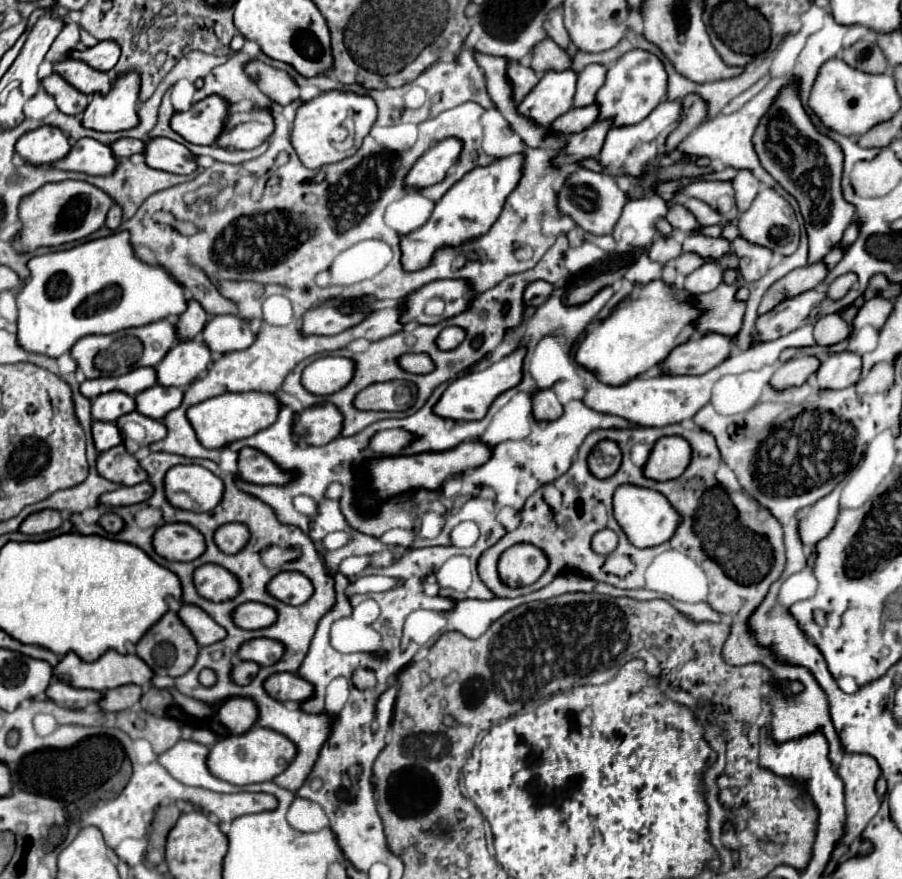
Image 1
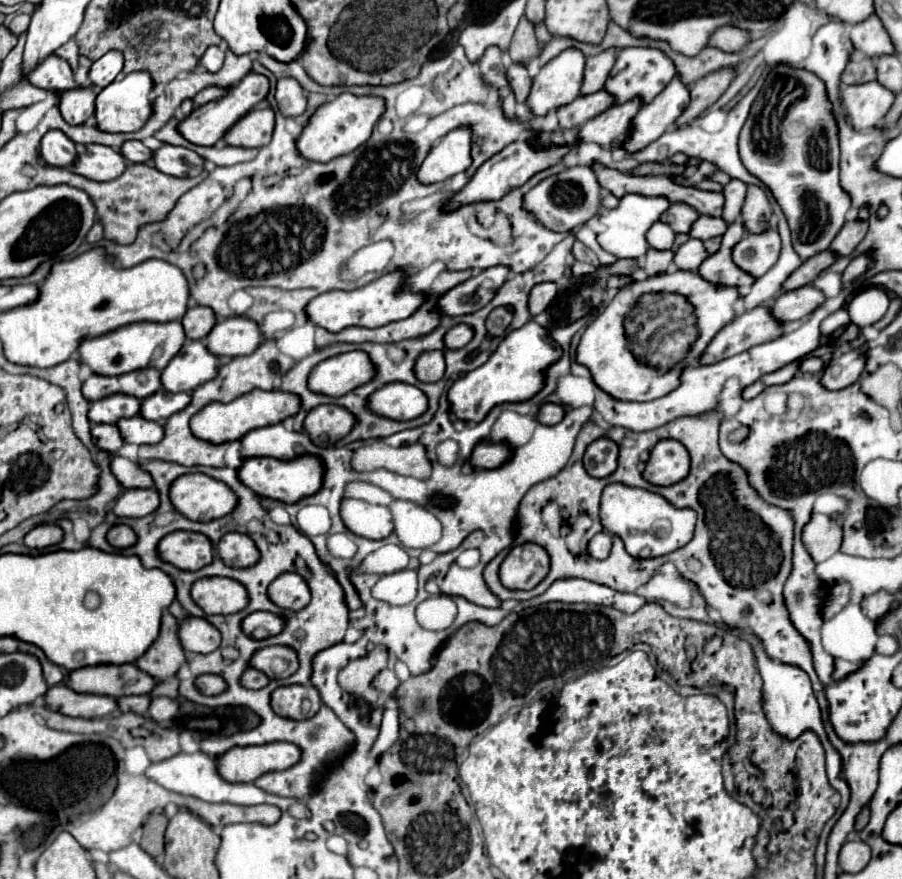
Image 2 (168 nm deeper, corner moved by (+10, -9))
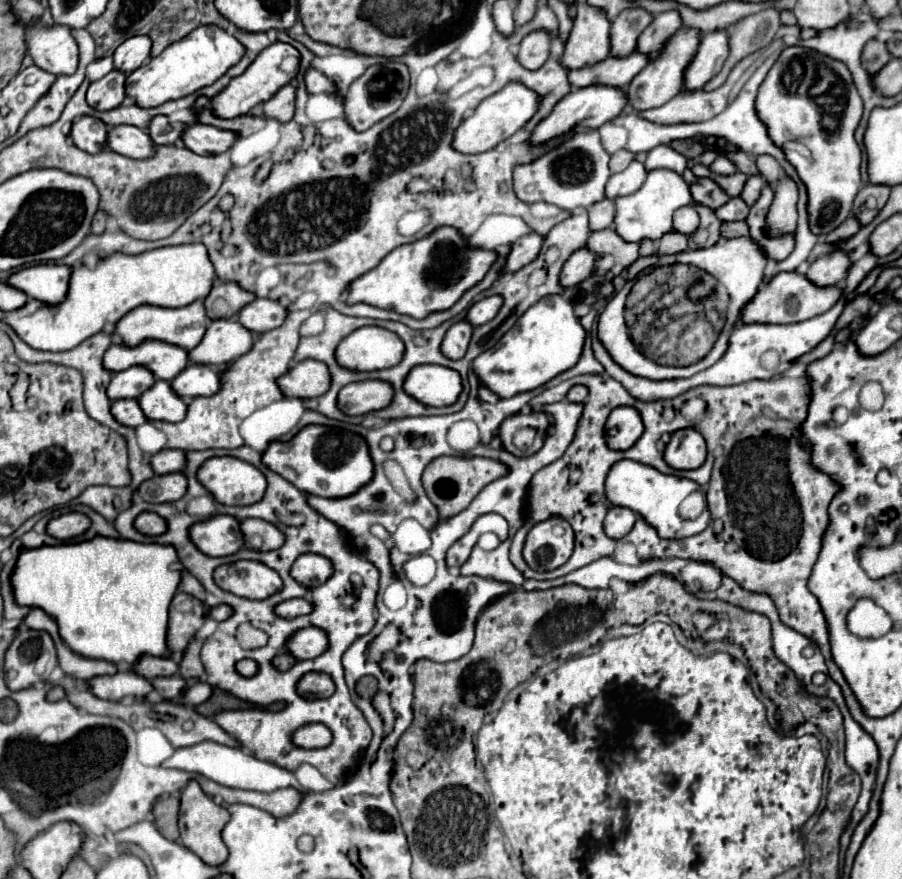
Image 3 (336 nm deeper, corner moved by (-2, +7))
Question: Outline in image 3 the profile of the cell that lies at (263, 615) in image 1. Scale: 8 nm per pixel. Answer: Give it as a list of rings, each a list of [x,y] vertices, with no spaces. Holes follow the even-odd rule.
[[[292,598],[292,600],[284,600],[280,604],[276,604],[274,612],[286,620],[292,620],[292,618],[298,618],[298,616],[304,616],[312,610],[312,604],[306,602],[304,598]]]

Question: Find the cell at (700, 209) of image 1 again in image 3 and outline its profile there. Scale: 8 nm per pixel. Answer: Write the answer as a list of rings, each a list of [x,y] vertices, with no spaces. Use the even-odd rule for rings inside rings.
[[[730,198],[724,206],[716,208],[714,212],[722,222],[732,222],[732,220],[746,220],[748,210],[750,208],[744,204],[742,198]]]

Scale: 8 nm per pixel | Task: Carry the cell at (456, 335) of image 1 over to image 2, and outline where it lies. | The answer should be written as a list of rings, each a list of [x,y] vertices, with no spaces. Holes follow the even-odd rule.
[[[458,324],[446,332],[444,344],[446,344],[446,348],[456,350],[456,348],[462,348],[464,344],[468,344],[472,340],[472,336],[474,336],[474,332],[472,332],[472,328],[468,328],[468,324]]]

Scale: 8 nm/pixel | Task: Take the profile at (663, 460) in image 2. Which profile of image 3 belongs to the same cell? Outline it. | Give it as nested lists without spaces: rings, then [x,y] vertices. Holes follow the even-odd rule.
[[[694,428],[676,430],[666,444],[664,460],[676,470],[694,470],[706,460],[706,442]]]

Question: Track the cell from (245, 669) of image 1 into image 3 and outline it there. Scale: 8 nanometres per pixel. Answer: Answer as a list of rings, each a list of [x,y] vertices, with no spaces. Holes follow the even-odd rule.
[[[282,652],[282,656],[276,656],[276,658],[272,660],[272,664],[274,664],[274,668],[278,668],[278,670],[288,670],[288,668],[292,668],[292,666],[296,664],[296,660],[294,660],[292,654]]]

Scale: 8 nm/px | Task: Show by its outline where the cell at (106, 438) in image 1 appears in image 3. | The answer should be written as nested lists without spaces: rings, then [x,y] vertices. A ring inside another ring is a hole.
[[[116,400],[112,402],[112,416],[124,424],[124,426],[140,426],[146,422],[146,416],[140,412],[140,406],[136,404],[136,400]]]

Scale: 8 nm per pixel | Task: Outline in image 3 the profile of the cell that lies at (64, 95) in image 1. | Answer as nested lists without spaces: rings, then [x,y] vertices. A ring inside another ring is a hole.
[[[112,70],[104,78],[92,82],[86,92],[86,102],[94,110],[112,110],[116,108],[126,96],[124,96],[124,72]]]

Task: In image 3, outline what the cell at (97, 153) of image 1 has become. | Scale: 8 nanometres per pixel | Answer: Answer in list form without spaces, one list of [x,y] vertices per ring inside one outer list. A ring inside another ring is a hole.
[[[108,126],[106,146],[128,158],[150,158],[154,154],[154,144],[146,130],[136,126]]]

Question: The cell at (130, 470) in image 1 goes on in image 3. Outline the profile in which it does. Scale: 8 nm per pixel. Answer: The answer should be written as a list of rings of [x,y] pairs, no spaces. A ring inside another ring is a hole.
[[[160,450],[150,456],[154,474],[170,474],[184,470],[184,450]]]

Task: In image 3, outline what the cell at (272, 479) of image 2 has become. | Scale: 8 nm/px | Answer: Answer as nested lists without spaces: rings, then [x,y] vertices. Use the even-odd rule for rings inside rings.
[[[314,424],[306,426],[290,442],[272,442],[264,450],[262,462],[266,468],[294,484],[298,490],[324,498],[350,496],[352,492],[356,492],[356,488],[364,486],[374,472],[368,446],[362,436],[342,428]]]

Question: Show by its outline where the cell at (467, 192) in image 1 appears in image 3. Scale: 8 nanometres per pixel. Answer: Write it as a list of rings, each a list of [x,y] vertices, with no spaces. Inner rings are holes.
[[[586,86],[586,88],[572,88],[572,92],[568,96],[564,96],[556,106],[554,110],[550,112],[550,116],[546,116],[530,134],[528,142],[532,146],[540,146],[540,144],[546,144],[548,140],[552,138],[558,138],[558,136],[564,136],[572,130],[578,130],[578,128],[598,128],[602,126],[604,122],[612,120],[614,116],[620,114],[620,110],[628,104],[626,96],[624,96],[624,90],[618,90],[618,88],[610,88],[610,86]]]

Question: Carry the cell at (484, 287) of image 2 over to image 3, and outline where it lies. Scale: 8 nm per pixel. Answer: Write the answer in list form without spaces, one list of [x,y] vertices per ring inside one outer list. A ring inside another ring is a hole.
[[[534,232],[518,238],[518,240],[512,244],[510,252],[508,252],[506,264],[504,264],[504,268],[500,270],[500,274],[504,276],[504,274],[510,274],[510,272],[518,272],[522,266],[530,264],[530,262],[538,256],[538,252],[540,252],[540,248],[542,248],[542,240],[544,240],[544,238],[538,236],[538,234],[534,234]]]

